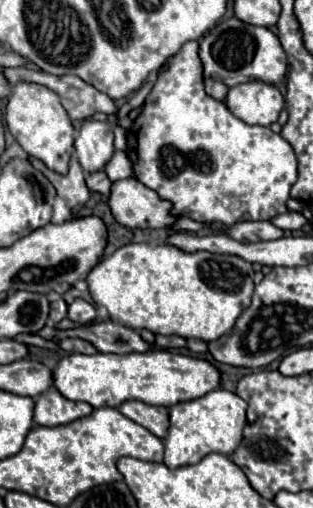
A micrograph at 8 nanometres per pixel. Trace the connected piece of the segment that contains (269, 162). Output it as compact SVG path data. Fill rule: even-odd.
M191 40L191 42L183 44L183 48L175 56L171 56L167 60L169 68L163 74L159 74L157 84L149 92L149 96L147 96L147 100L143 104L141 114L135 118L135 122L127 130L127 144L129 144L127 156L133 162L135 178L141 180L141 184L151 188L153 192L157 192L157 196L161 196L161 200L169 200L173 204L173 216L187 216L187 218L191 218L195 222L201 222L201 224L209 226L213 232L227 232L233 224L237 224L241 220L271 220L271 218L275 218L279 214L289 212L287 210L289 192L291 192L291 186L297 182L297 158L295 158L295 152L293 152L291 144L287 140L283 140L279 134L275 134L271 128L249 126L249 124L241 122L239 118L235 118L227 110L225 102L217 102L217 100L213 100L211 96L205 94L205 90L203 90L203 76L201 76L201 60L197 56L197 48L199 48L199 44L195 40Z

